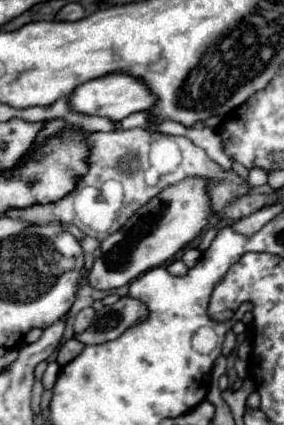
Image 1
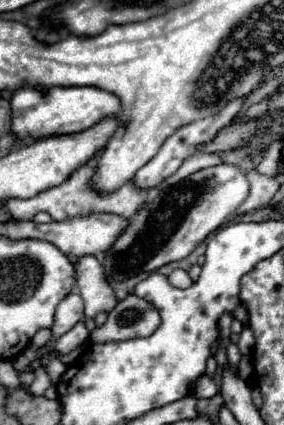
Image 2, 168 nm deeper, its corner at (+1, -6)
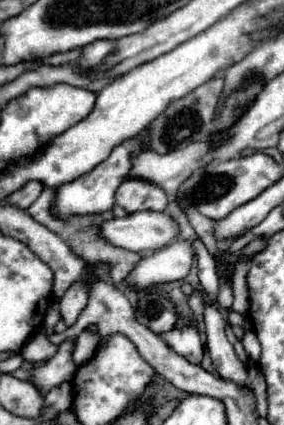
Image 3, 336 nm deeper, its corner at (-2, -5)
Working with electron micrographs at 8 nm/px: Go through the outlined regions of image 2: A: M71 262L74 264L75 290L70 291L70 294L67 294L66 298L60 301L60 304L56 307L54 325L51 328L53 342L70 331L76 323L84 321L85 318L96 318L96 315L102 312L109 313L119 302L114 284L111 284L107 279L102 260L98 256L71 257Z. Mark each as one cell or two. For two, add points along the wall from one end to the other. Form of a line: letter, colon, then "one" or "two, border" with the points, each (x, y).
A: two, border (75, 289), (82, 299), (83, 315), (85, 317)

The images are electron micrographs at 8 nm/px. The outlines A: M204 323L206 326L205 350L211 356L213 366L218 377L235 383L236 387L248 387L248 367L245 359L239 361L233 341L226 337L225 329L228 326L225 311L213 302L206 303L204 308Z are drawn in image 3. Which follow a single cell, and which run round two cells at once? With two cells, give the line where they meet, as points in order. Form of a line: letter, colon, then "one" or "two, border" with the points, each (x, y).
A: one

